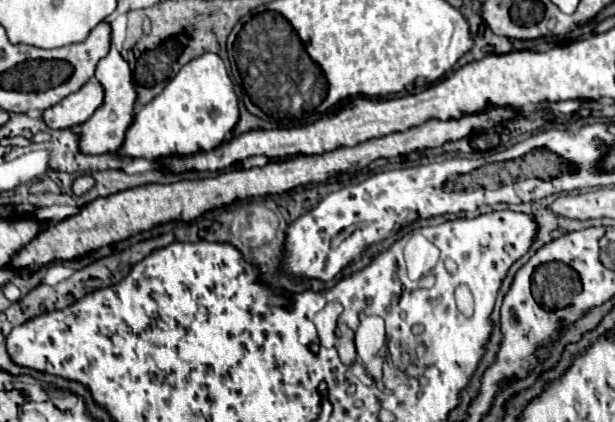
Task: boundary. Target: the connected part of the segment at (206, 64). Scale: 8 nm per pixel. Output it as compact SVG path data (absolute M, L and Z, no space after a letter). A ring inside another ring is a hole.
M204 52L204 56L198 56L180 68L168 86L152 102L138 110L132 126L128 128L120 154L160 160L172 154L182 156L198 150L212 150L232 136L238 118L238 96L222 58L218 54Z

